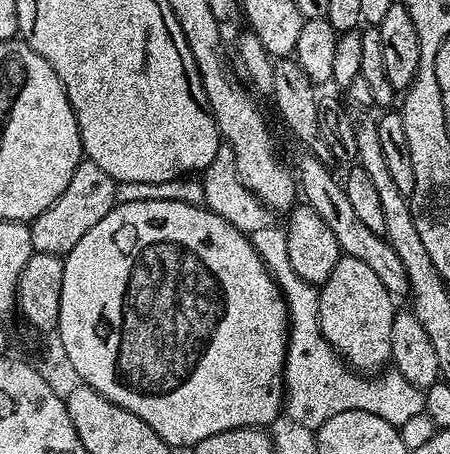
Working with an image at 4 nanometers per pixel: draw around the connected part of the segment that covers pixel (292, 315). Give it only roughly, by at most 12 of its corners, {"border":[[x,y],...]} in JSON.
{"border":[[280,224],[251,234],[289,312],[284,416],[316,431],[342,411],[403,426],[425,394],[362,375],[319,327]]}

